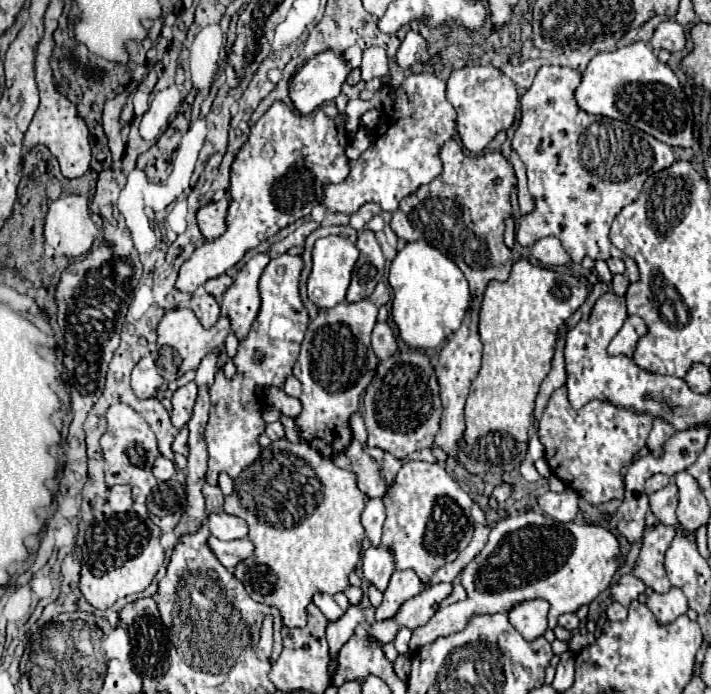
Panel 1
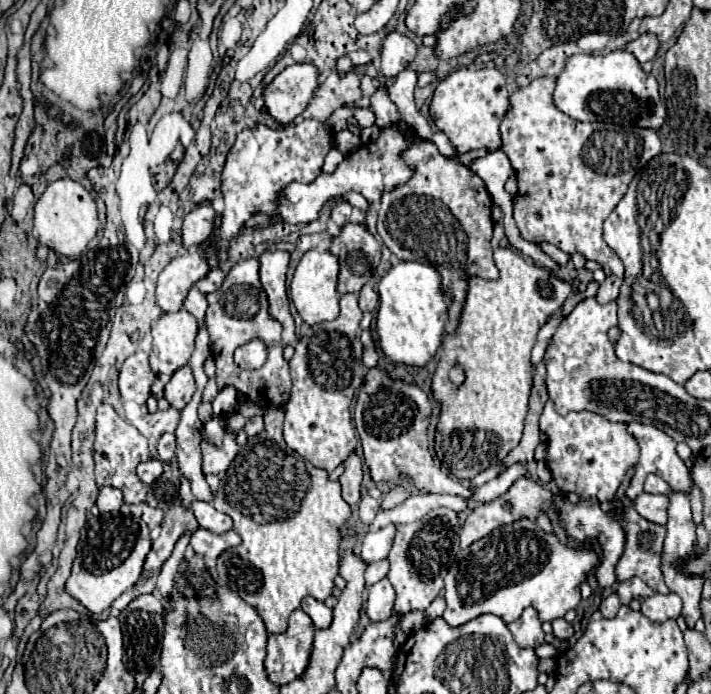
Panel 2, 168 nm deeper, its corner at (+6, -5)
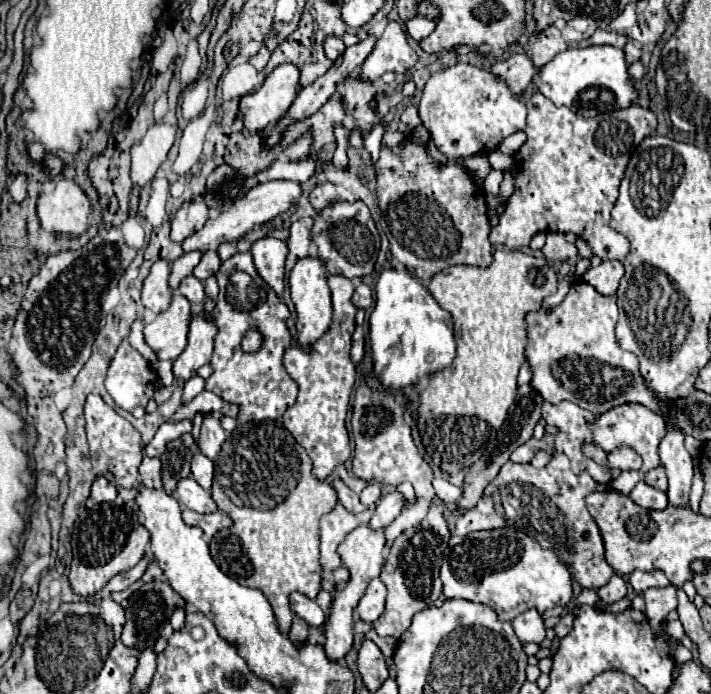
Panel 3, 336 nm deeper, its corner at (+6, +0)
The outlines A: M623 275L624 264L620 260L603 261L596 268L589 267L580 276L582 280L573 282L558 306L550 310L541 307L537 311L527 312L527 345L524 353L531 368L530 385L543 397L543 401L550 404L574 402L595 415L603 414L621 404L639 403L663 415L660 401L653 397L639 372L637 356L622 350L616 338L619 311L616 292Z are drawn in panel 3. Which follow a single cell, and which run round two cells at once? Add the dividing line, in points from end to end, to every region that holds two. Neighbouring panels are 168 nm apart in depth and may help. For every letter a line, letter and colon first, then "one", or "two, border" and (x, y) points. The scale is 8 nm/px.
A: two, border (582, 280), (584, 279), (590, 283), (602, 294), (615, 295)

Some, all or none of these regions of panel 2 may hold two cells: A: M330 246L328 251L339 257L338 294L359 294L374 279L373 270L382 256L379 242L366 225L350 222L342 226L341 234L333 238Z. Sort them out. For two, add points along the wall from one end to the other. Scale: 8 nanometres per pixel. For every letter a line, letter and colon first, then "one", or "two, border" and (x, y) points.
A: one

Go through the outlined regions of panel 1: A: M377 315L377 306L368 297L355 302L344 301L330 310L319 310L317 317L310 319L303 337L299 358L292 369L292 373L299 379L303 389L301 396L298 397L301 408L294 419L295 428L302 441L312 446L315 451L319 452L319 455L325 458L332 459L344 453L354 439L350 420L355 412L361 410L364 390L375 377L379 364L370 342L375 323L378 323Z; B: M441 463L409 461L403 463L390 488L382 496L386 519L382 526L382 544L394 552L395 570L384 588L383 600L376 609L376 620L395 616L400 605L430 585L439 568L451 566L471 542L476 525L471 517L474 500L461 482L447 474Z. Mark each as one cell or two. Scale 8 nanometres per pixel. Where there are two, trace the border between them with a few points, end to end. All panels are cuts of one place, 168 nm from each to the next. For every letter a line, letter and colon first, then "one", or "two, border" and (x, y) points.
A: one
B: two, border (395, 569), (410, 569), (424, 585)

